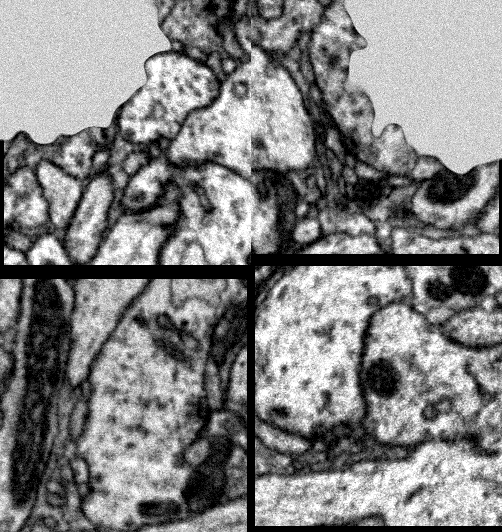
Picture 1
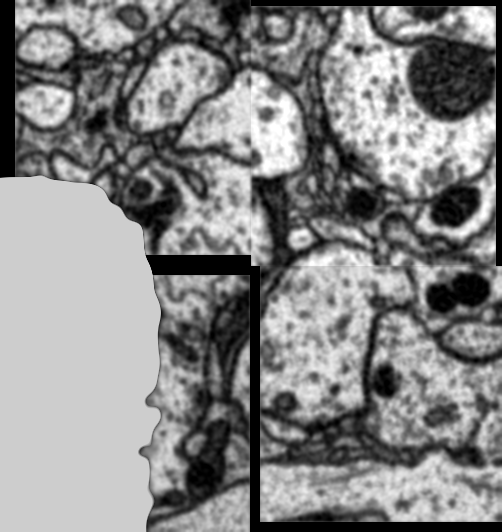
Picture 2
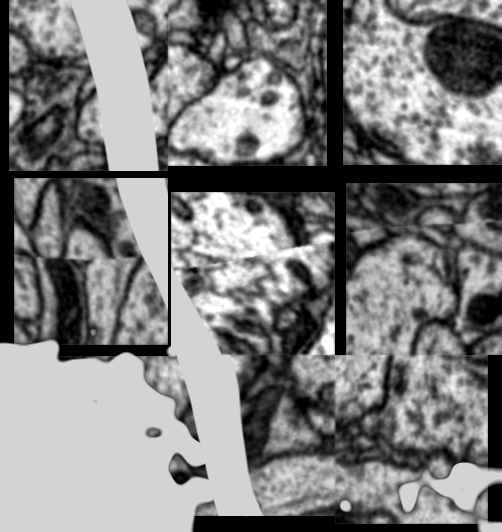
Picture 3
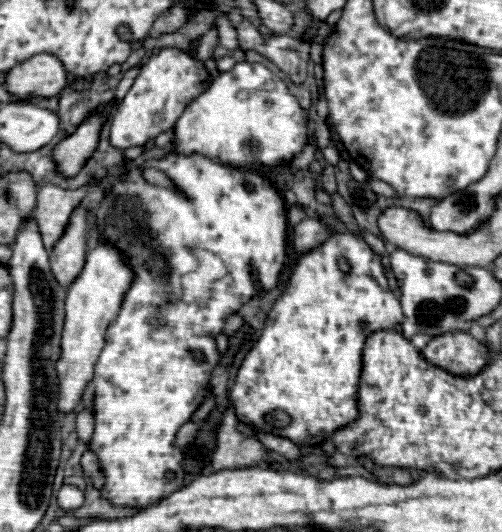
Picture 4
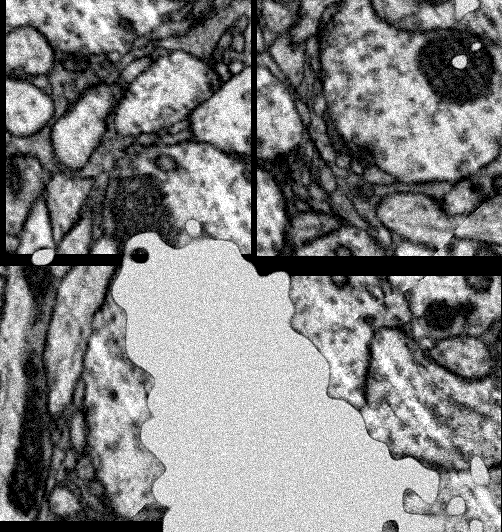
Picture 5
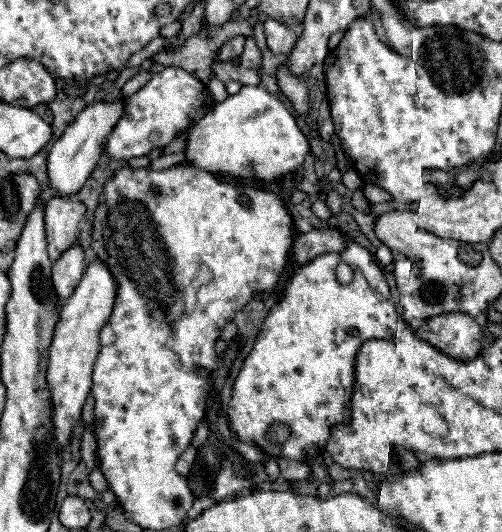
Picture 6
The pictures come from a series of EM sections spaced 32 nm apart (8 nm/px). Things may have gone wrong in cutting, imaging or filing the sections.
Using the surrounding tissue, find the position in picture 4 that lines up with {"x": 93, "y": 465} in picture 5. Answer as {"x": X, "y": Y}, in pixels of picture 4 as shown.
{"x": 99, "y": 458}

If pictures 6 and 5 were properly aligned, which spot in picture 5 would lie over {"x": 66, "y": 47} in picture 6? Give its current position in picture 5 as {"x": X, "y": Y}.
{"x": 64, "y": 19}

